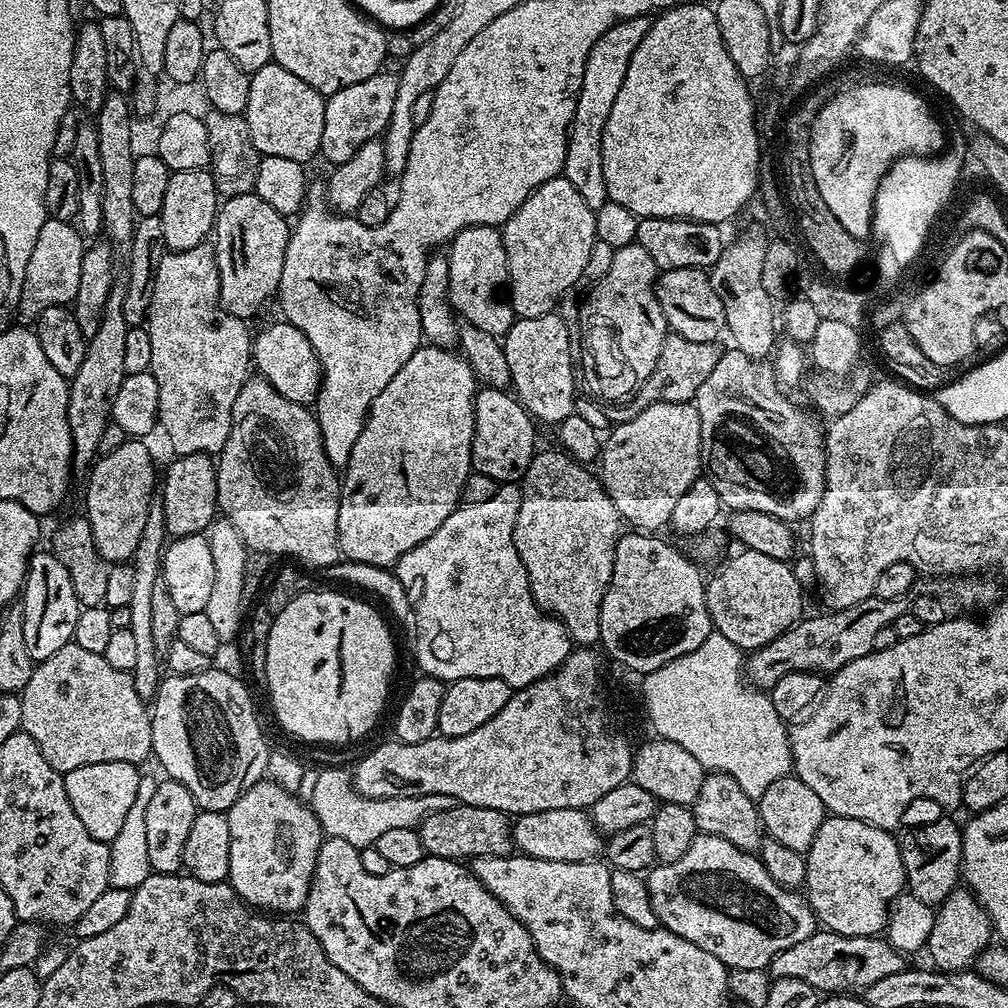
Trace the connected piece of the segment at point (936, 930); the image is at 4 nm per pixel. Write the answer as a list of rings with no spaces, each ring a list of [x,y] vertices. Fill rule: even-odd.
[[[958,886],[935,909],[926,953],[941,972],[963,972],[975,965],[976,958],[993,939],[994,929],[988,912],[977,900],[975,892]]]

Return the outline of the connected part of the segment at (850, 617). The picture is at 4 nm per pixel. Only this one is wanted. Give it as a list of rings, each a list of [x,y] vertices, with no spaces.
[[[872,595],[849,608],[825,611],[825,616],[809,615],[793,624],[766,646],[755,649],[746,660],[747,675],[757,688],[770,690],[774,682],[782,678],[782,674],[836,672],[842,666],[846,666],[846,662],[854,662],[854,658],[862,658],[873,652],[874,638],[877,634],[893,627],[895,619],[905,611],[906,604],[903,599],[887,601]]]

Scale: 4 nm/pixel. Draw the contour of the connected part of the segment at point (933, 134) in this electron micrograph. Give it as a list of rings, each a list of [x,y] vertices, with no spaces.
[[[860,84],[857,88],[848,88],[840,92],[829,104],[819,105],[816,117],[812,120],[812,127],[808,133],[808,145],[810,146],[810,166],[814,170],[814,182],[818,182],[818,194],[822,194],[822,202],[830,206],[834,218],[842,222],[846,234],[852,234],[854,238],[867,241],[872,235],[872,207],[875,204],[875,192],[879,188],[880,180],[888,172],[888,168],[900,157],[935,157],[944,152],[946,148],[946,128],[936,121],[934,113],[928,109],[928,104],[916,92],[908,88],[899,88],[896,84]]]

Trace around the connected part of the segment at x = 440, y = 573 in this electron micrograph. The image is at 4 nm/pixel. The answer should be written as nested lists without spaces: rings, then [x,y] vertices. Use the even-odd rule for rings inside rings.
[[[502,484],[497,487],[494,498],[487,502],[474,504],[461,503],[426,542],[414,546],[414,550],[406,550],[402,558],[396,561],[394,571],[402,586],[411,589],[413,583],[420,584],[420,589],[414,592],[414,621],[416,620],[416,660],[420,663],[420,672],[425,676],[432,676],[435,680],[451,682],[462,678],[498,678],[506,682],[508,687],[515,690],[525,688],[534,682],[538,682],[544,676],[551,676],[556,669],[566,662],[566,658],[574,651],[572,635],[566,630],[566,626],[555,616],[543,612],[536,604],[534,594],[530,590],[530,582],[526,574],[526,566],[522,566],[522,558],[518,558],[518,550],[514,546],[514,526],[518,522],[518,510],[520,509],[520,488],[516,484]]]

